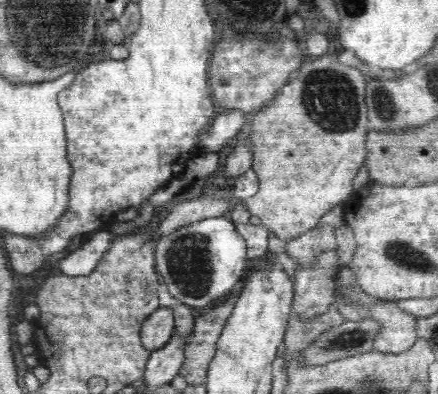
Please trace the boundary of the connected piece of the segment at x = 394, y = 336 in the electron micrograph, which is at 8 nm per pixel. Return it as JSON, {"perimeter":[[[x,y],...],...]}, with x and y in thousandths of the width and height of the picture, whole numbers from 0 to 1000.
{"perimeter":[[[767,744],[760,761],[763,782],[792,817],[842,807],[865,817],[868,848],[854,860],[854,886],[861,893],[911,901],[927,893],[954,858],[947,845],[952,805],[922,792],[902,766],[861,766],[822,779],[790,769]]]}

